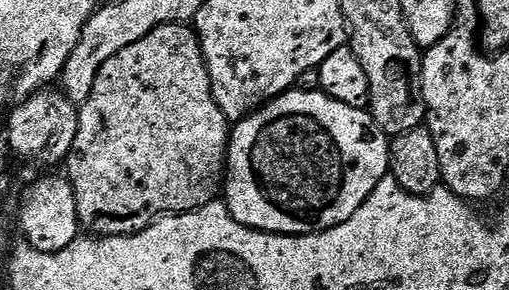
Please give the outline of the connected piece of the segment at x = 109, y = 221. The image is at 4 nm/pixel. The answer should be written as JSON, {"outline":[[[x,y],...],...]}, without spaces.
{"outline":[[[184,23],[163,25],[150,31],[150,35],[138,39],[138,43],[130,43],[126,51],[118,51],[114,59],[106,59],[106,63],[102,63],[102,71],[98,71],[98,79],[94,79],[94,91],[90,91],[90,99],[86,99],[84,104],[79,106],[78,112],[80,114],[78,135],[74,135],[74,147],[70,147],[68,152],[66,176],[73,185],[80,228],[85,234],[101,238],[125,237],[127,233],[141,233],[145,227],[165,215],[189,213],[195,209],[201,209],[221,196],[222,186],[226,180],[230,122],[226,119],[226,115],[222,115],[212,94],[206,59],[195,28]]]}

